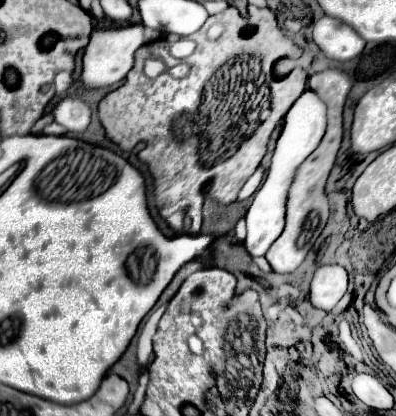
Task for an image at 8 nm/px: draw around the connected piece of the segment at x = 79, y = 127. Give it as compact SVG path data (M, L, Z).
M77 97L63 99L55 109L55 121L69 133L83 133L91 123L91 109Z

